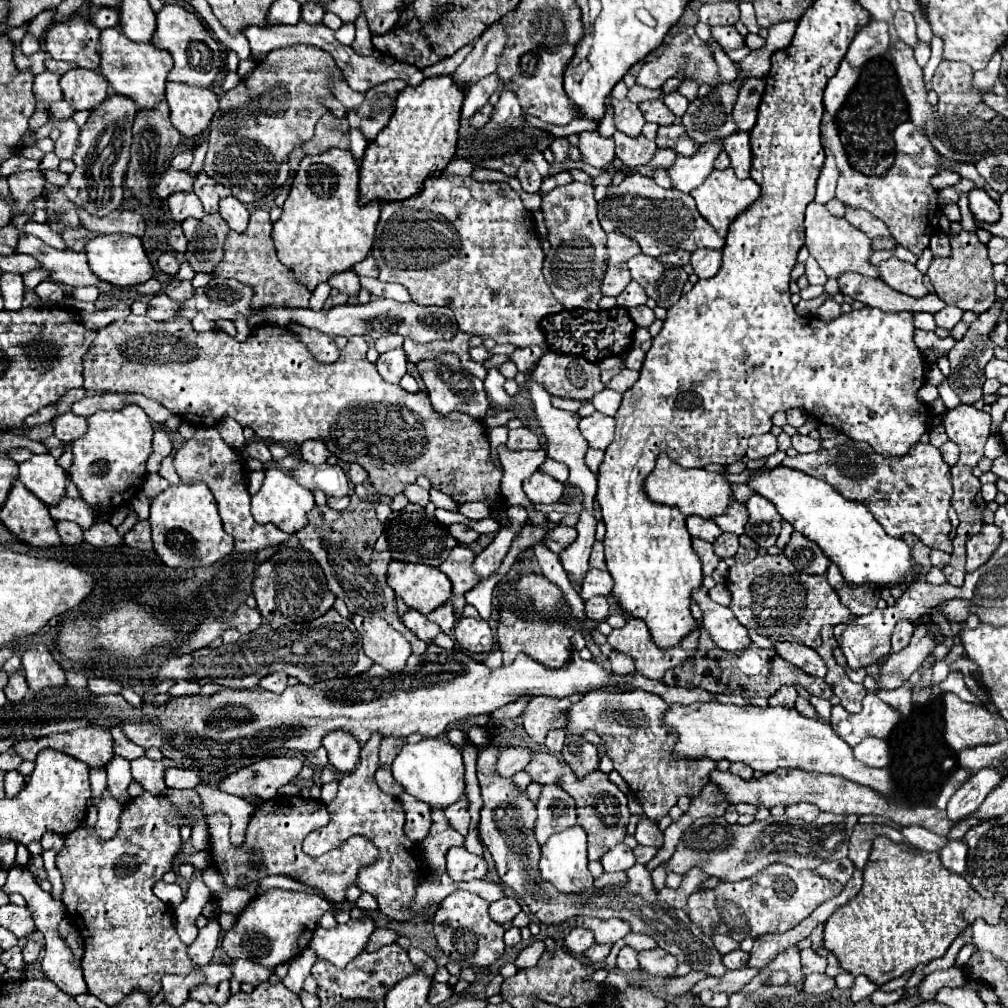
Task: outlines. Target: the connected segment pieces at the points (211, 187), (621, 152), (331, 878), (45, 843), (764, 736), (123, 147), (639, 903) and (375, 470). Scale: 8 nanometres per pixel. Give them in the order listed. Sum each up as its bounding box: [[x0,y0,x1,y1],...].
[[194,173,230,211],[614,131,658,167],[204,795,378,905],[40,833,64,853],[662,703,894,795],[62,93,136,217],[478,747,728,977],[84,315,502,509]]

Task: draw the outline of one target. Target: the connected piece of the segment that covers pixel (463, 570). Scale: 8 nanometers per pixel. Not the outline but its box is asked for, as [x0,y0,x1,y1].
[438,547,478,619]

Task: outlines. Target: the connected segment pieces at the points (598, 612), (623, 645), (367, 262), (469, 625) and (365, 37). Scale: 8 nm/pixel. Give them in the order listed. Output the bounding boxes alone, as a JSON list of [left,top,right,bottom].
[[586,595,608,621],[608,619,698,679],[352,255,378,277],[454,617,494,653],[352,11,374,53]]

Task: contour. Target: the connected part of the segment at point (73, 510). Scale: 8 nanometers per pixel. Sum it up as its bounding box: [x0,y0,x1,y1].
[50,497,96,529]

